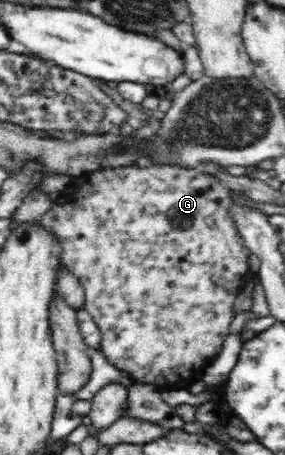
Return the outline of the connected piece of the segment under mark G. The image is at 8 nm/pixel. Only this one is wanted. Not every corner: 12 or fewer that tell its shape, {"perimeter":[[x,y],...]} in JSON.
{"perimeter":[[84,173],[37,221],[101,352],[188,390],[251,251],[215,176]]}

